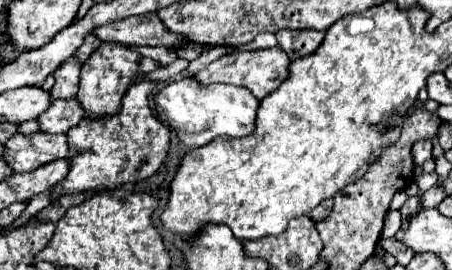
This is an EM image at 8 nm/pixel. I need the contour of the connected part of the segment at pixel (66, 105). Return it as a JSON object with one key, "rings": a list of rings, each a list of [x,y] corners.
{"rings":[[[74,97],[52,101],[38,121],[44,133],[68,133],[68,129],[74,127],[82,117],[82,105],[78,105],[78,99]]]}

